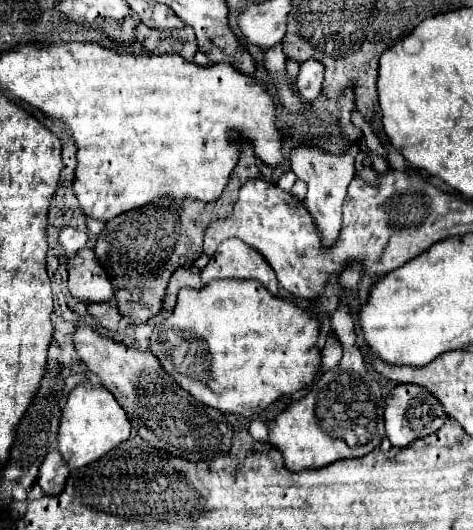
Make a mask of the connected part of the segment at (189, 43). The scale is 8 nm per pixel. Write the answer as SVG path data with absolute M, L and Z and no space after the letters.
M191 26L183 28L165 28L165 30L151 30L143 44L163 44L161 52L179 54L185 60L193 60L197 54L195 46L195 32Z

